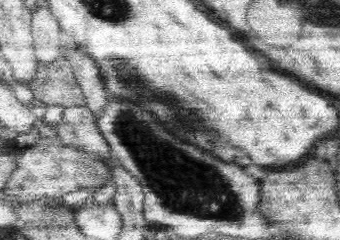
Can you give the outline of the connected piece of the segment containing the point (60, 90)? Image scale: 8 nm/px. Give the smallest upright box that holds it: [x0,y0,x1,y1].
[32,53,86,107]

